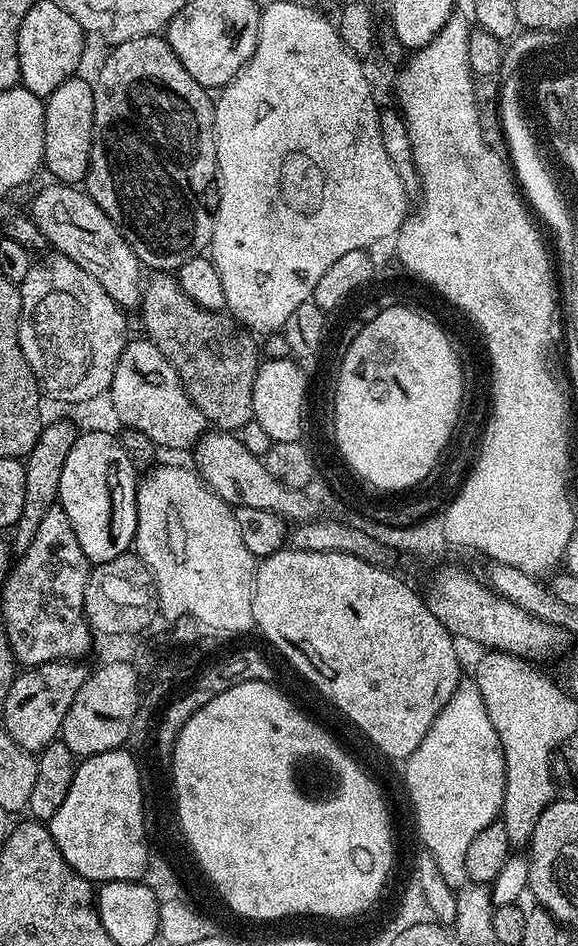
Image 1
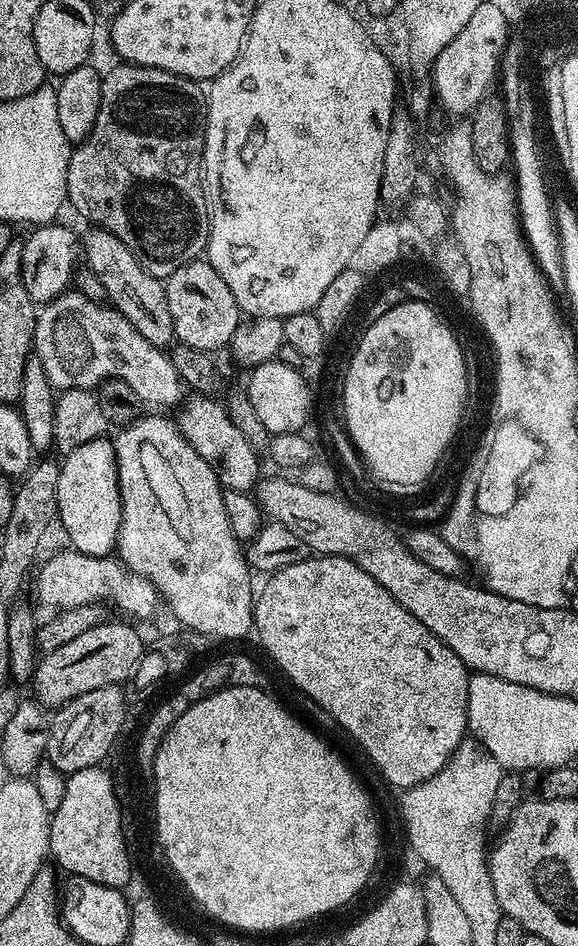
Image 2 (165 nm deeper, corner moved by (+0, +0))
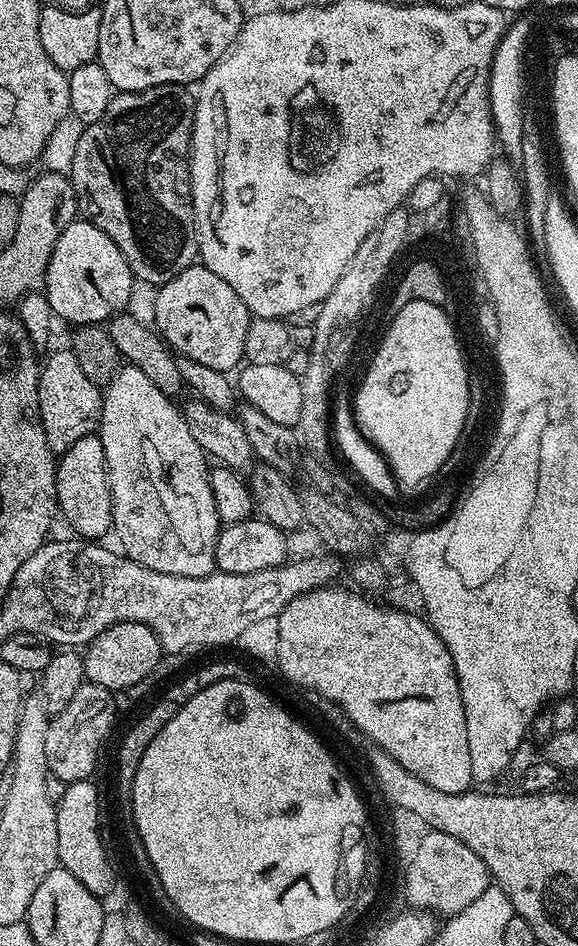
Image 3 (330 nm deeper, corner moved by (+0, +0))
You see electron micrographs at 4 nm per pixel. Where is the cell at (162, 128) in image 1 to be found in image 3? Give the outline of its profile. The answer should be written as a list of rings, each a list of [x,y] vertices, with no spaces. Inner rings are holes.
[[[163,84],[154,86],[150,90],[138,90],[137,92],[116,92],[110,106],[106,106],[106,114],[102,114],[102,118],[98,118],[98,122],[85,127],[82,138],[78,138],[78,146],[74,150],[70,179],[74,186],[79,215],[94,226],[98,226],[98,230],[102,230],[102,234],[106,234],[114,242],[114,246],[118,246],[118,250],[122,250],[133,277],[137,281],[145,280],[146,283],[153,284],[153,286],[170,282],[170,278],[182,274],[182,270],[191,268],[198,256],[196,219],[192,213],[192,170],[190,167],[192,123],[194,122],[195,109],[196,102],[193,93],[183,84]]]

